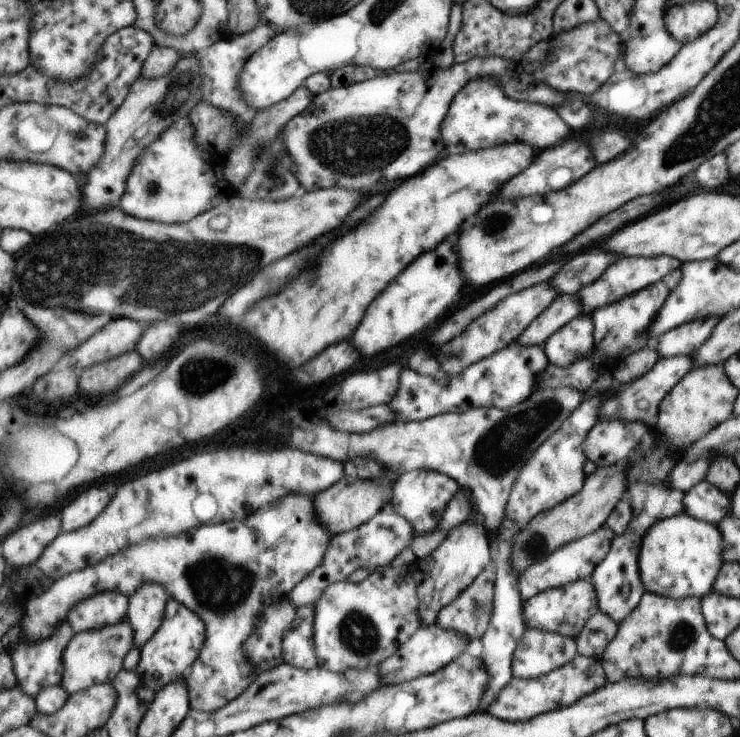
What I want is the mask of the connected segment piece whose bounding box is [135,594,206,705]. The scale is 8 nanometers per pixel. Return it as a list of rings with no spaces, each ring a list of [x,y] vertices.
[[[168,594],[168,603],[159,630],[151,637],[151,640],[142,646],[140,659],[135,672],[141,679],[138,695],[143,702],[150,705],[164,687],[176,683],[185,678],[194,662],[202,653],[206,644],[206,622],[188,606],[175,600]]]

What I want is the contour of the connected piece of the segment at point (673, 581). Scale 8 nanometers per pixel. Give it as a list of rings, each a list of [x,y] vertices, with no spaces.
[[[679,511],[654,522],[642,539],[643,554],[638,558],[638,569],[643,570],[642,585],[647,586],[646,593],[680,599],[701,598],[713,590],[723,564],[722,538],[716,525]]]

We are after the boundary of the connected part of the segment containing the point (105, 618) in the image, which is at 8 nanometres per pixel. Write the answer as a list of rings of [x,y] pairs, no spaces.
[[[97,593],[75,605],[67,621],[75,633],[118,625],[127,620],[129,603],[130,598],[123,593]]]

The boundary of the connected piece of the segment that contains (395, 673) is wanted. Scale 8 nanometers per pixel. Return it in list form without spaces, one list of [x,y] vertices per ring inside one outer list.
[[[436,624],[426,627],[419,626],[417,632],[413,633],[397,652],[387,657],[385,661],[380,662],[375,668],[383,685],[402,683],[442,669],[443,666],[453,661],[459,653],[465,651],[468,643],[469,641],[464,635],[445,631]]]

